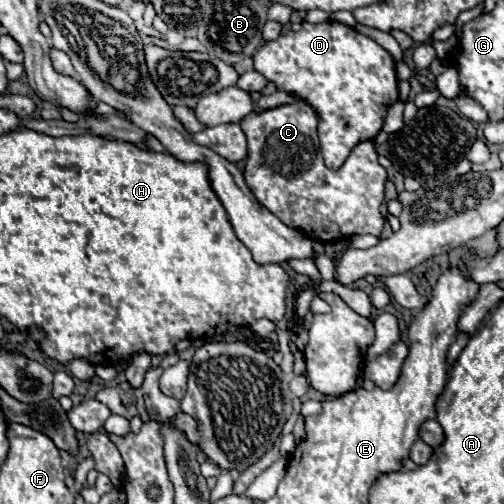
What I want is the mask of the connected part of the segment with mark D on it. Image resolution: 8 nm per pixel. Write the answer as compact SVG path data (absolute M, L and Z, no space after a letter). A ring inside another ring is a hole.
M328 20L322 24L304 22L300 32L286 30L276 40L266 42L254 54L254 70L258 70L268 82L276 84L278 90L294 94L296 98L304 100L312 106L318 114L318 138L324 156L324 164L328 168L340 168L352 148L364 140L374 140L376 134L382 130L382 122L386 110L398 100L398 76L396 76L396 62L380 44L372 38L358 34L354 28L344 26L340 22Z

